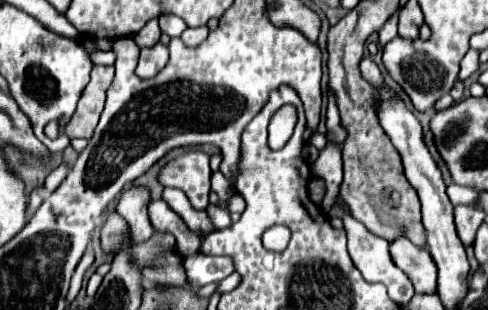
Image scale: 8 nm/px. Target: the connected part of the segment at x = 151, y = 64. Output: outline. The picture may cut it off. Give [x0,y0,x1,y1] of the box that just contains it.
[135,42,169,78]

